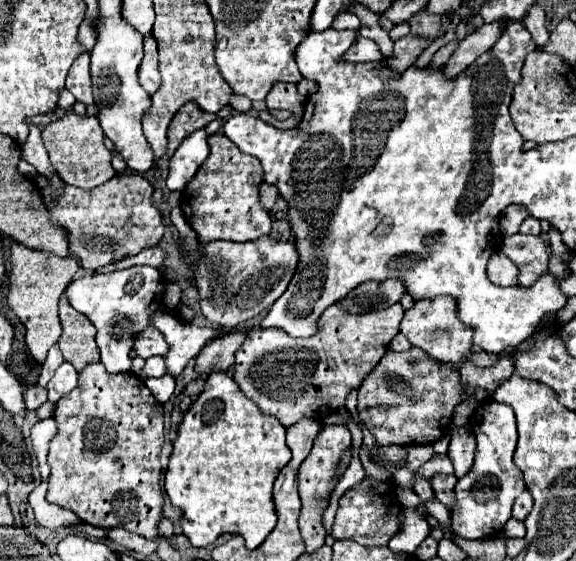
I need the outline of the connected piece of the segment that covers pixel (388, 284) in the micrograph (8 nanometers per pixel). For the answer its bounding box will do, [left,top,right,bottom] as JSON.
[338,280,404,314]

